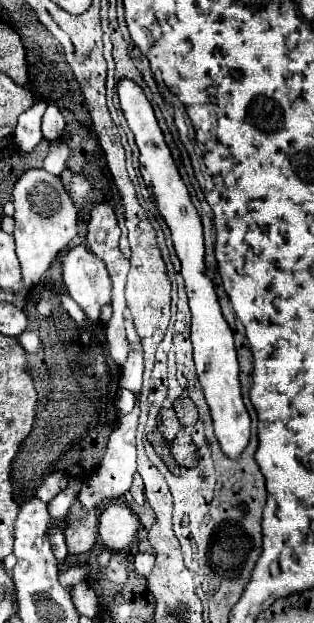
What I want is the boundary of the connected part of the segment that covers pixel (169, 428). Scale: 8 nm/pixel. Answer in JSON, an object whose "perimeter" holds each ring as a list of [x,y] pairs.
{"perimeter":[[[163,406],[159,410],[157,424],[159,424],[159,430],[161,430],[161,434],[163,434],[165,440],[173,440],[177,436],[179,428],[181,428],[181,424],[179,424],[179,420],[177,420],[177,416],[175,416],[175,412],[173,412],[171,406]]]}

